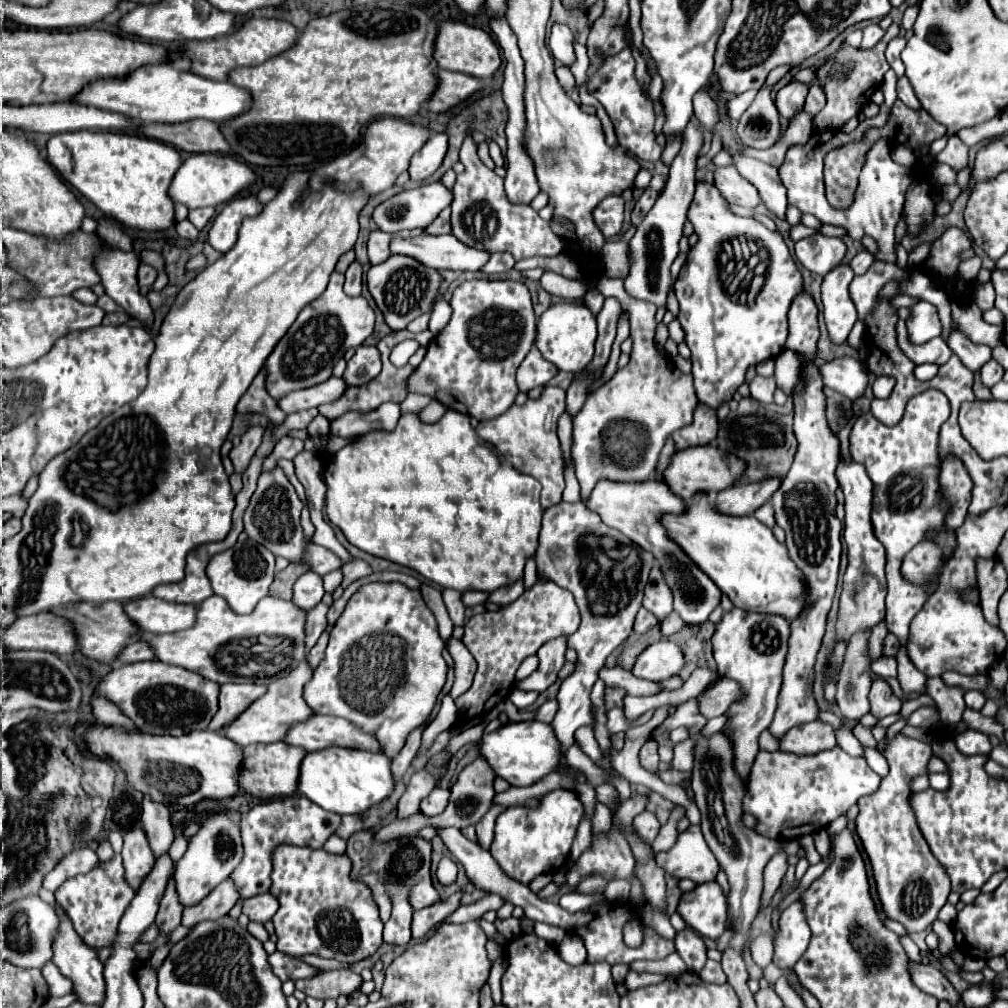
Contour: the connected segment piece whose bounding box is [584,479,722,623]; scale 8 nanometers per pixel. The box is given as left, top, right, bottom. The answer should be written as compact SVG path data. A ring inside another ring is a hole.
M600 479L596 483L596 487L592 489L590 497L584 501L584 505L598 513L602 523L606 523L612 529L618 529L620 533L624 533L626 537L630 537L634 543L638 543L642 549L652 551L652 555L656 557L660 569L666 575L666 583L674 593L674 611L680 613L680 617L686 623L702 623L708 619L708 615L720 605L720 591L714 585L714 581L710 581L710 577L702 575L702 571L698 571L698 567L694 567L694 563L690 563L690 559L686 559L686 555L682 555L682 551L678 549L678 545L674 545L668 535L666 529L658 523L658 519L664 513L682 513L684 511L684 501L678 499L662 481L640 481L640 483L618 483L618 481L610 481L610 479Z

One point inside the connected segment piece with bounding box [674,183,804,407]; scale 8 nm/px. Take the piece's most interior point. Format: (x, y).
(727, 332)

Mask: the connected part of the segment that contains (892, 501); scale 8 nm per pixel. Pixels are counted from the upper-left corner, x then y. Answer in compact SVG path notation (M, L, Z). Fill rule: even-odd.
M930 389L922 395L916 395L908 401L906 413L902 421L894 427L880 423L872 413L860 415L850 433L850 455L854 461L866 467L868 477L874 483L874 499L872 499L872 529L876 539L886 549L886 579L888 579L888 595L886 595L886 627L894 633L902 643L906 643L910 619L924 607L928 601L928 589L922 585L914 585L904 579L900 565L904 555L922 541L932 539L942 549L942 559L948 559L956 547L956 533L944 531L944 519L948 501L940 495L940 457L938 457L938 433L942 423L950 417L948 399Z

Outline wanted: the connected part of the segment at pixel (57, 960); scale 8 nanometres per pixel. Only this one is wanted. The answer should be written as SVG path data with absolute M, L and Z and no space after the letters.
M58 909L58 913L60 913L60 929L58 929L58 935L54 937L54 959L52 961L60 969L60 973L72 981L72 993L76 995L76 1001L84 1005L100 1007L104 1003L104 987L106 987L104 975L102 975L102 963L98 961L98 955L74 931L66 913L62 909Z

